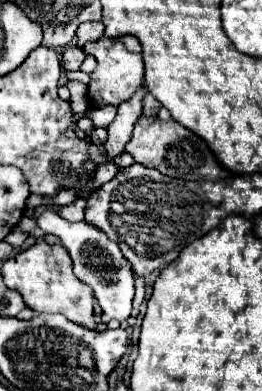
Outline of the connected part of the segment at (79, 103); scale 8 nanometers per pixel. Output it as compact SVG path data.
M69 81L67 83L69 91L71 91L71 111L73 114L81 115L85 113L89 99L87 99L87 85L81 81Z

